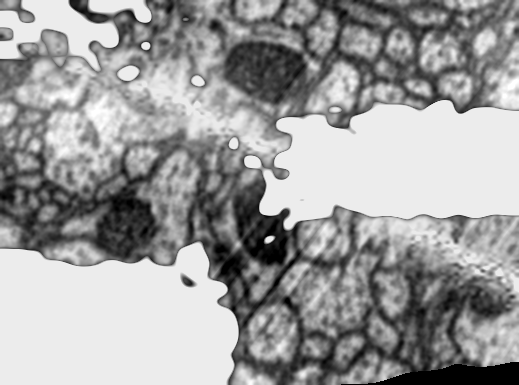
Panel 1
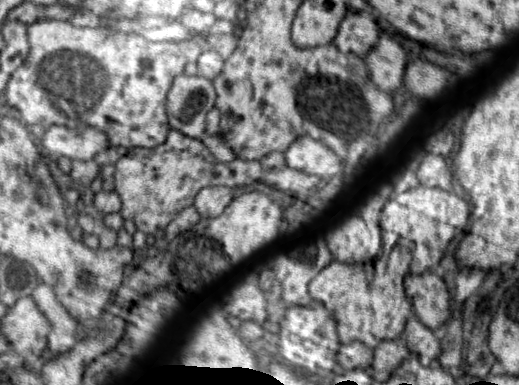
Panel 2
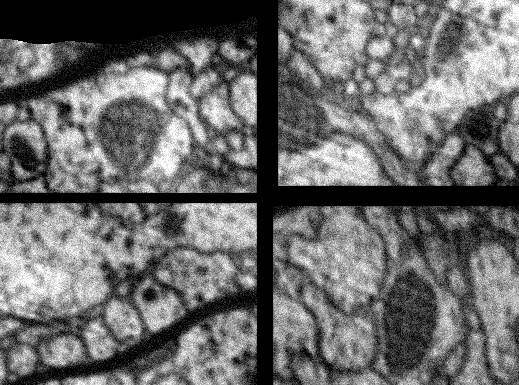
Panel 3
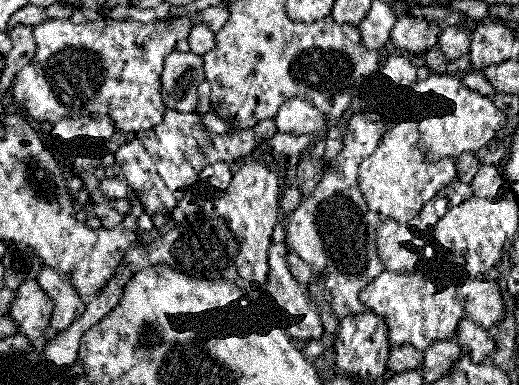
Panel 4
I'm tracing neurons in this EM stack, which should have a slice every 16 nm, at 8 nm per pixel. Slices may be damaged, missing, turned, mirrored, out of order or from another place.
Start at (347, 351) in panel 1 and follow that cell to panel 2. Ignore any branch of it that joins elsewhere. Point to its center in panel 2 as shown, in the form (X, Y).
(389, 355)

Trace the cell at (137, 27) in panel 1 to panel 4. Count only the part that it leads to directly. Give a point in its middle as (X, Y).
(200, 40)

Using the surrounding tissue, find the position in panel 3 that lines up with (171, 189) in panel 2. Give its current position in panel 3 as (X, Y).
(315, 32)

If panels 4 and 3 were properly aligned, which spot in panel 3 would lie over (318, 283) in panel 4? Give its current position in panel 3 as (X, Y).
(437, 377)

